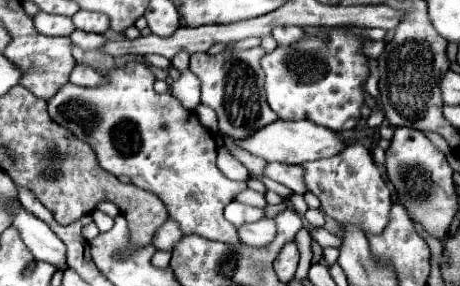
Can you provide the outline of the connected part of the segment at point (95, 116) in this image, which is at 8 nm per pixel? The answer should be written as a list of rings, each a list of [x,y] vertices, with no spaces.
[[[130,61],[130,63],[126,63],[124,67],[114,67],[114,69],[110,69],[110,71],[106,73],[106,81],[104,81],[102,85],[96,85],[96,87],[78,87],[78,85],[72,85],[72,83],[64,85],[52,99],[48,99],[48,113],[50,113],[50,117],[52,117],[58,125],[70,129],[80,141],[86,141],[86,143],[94,149],[94,153],[96,153],[98,163],[100,163],[102,169],[110,171],[110,173],[116,175],[116,177],[126,175],[126,177],[130,177],[130,181],[132,181],[136,187],[140,187],[140,189],[144,189],[144,191],[150,191],[150,193],[154,193],[156,197],[160,197],[160,201],[166,205],[168,215],[172,217],[172,221],[176,221],[176,223],[180,225],[182,235],[200,235],[200,237],[206,237],[206,239],[210,239],[210,241],[222,241],[222,243],[228,243],[228,245],[240,245],[242,241],[240,241],[240,237],[238,237],[236,227],[234,227],[230,221],[224,219],[224,207],[226,207],[230,201],[234,201],[234,197],[236,197],[240,191],[244,191],[244,189],[248,187],[248,183],[246,183],[246,181],[230,181],[228,177],[222,175],[222,171],[216,167],[216,139],[214,139],[214,135],[198,121],[198,117],[196,117],[194,111],[184,109],[182,103],[180,103],[174,95],[158,95],[158,93],[154,91],[152,83],[154,83],[154,75],[152,75],[152,71],[148,69],[148,65]]]

